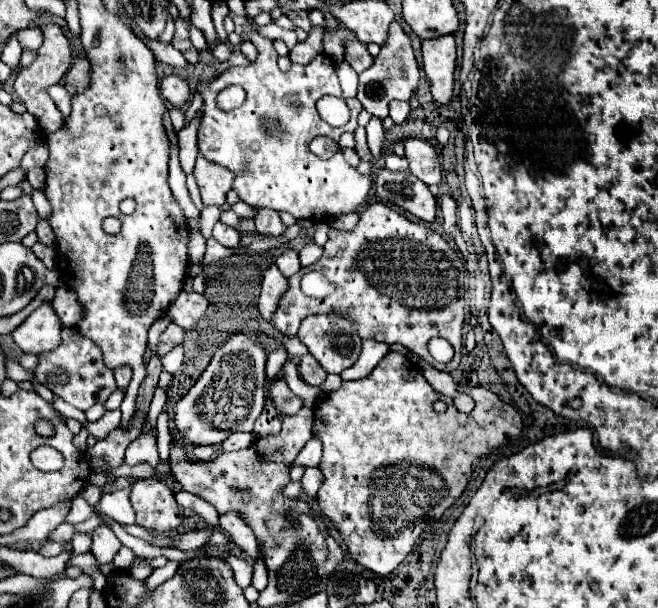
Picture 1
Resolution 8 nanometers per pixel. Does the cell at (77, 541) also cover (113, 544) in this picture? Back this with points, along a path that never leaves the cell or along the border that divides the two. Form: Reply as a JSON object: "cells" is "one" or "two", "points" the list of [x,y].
{"cells":"two","points":[[91,551],[93,542],[92,533]]}

